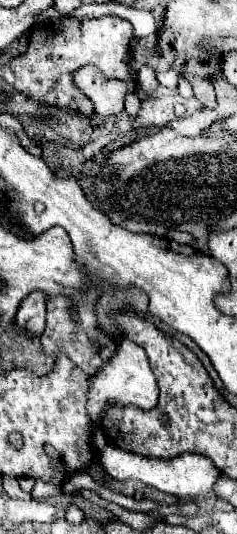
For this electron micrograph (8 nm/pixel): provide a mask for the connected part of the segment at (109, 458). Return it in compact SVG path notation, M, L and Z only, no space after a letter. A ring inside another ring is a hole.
M106 446L100 456L100 462L104 464L106 472L110 472L110 476L116 480L140 480L166 494L188 500L198 500L201 494L210 493L220 476L218 468L214 468L214 464L206 460L206 456L198 456L198 454L182 454L170 460L160 460L160 458L144 458L134 452Z

